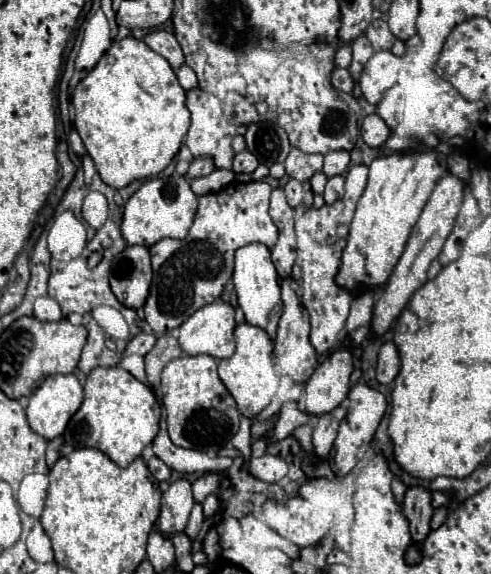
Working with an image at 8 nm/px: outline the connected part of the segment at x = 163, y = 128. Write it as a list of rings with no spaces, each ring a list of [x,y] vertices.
[[[131,36],[117,40],[97,66],[73,92],[75,130],[105,184],[125,188],[133,180],[163,172],[189,130],[185,90],[179,86],[169,62],[153,52],[143,40]]]

